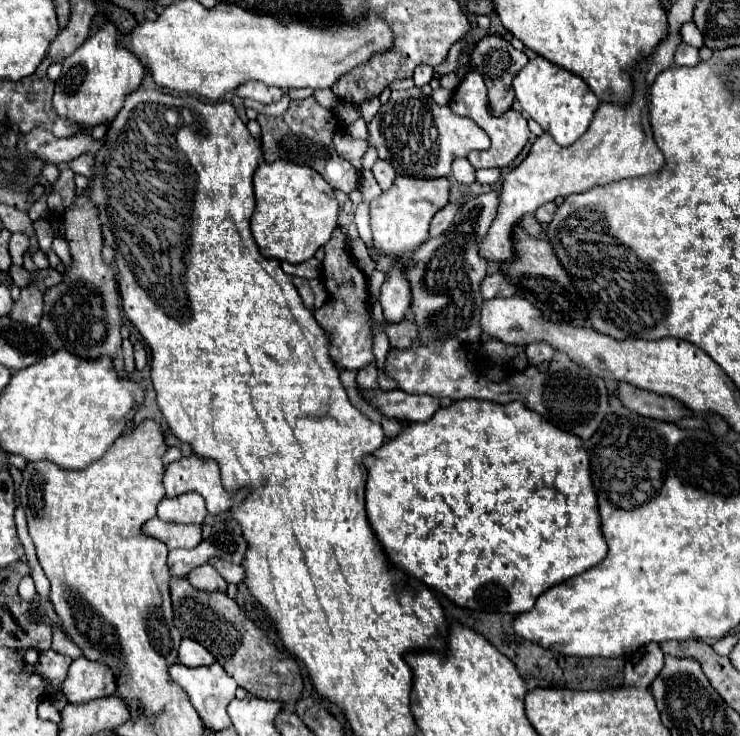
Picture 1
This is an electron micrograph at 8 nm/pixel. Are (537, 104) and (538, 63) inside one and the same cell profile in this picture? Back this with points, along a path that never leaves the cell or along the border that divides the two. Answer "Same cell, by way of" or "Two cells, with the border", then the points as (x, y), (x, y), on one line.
Same cell, by way of (529, 96), (533, 87), (544, 74), (542, 64)

